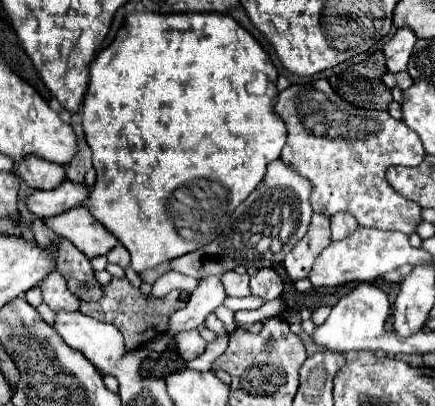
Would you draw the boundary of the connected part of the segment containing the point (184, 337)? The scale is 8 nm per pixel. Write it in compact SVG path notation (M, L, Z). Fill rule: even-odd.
M186 330L186 332L178 332L174 334L174 342L176 342L176 350L184 360L194 360L198 358L204 350L206 350L206 342L202 340L202 336L198 334L198 330Z

